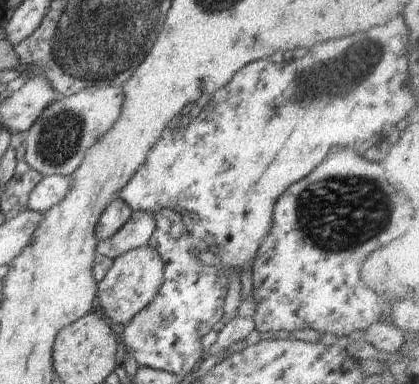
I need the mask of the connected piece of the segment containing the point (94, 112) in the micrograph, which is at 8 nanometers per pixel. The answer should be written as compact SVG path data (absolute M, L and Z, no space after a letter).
M87 87L74 95L52 102L31 126L25 138L24 161L33 169L47 175L70 176L84 156L116 122L124 105L123 90L109 87Z

